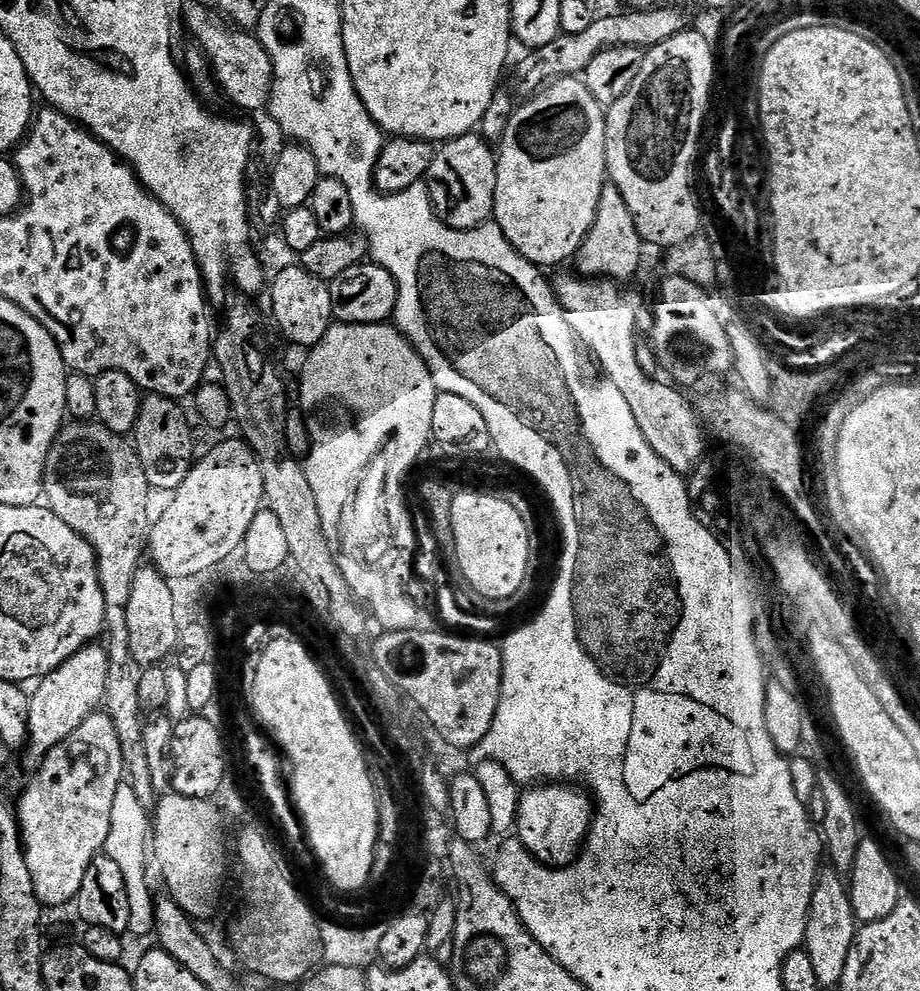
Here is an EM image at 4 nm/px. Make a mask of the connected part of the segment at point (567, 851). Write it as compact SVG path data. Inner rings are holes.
M564 782L532 786L520 797L515 831L528 853L548 868L566 868L580 855L592 825L594 800L587 791Z

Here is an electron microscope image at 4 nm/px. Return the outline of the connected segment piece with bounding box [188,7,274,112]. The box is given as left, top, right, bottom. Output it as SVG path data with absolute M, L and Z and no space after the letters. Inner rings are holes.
M211 7L209 8L190 9L188 28L192 31L193 38L200 43L197 44L199 51L210 61L210 71L219 91L221 88L228 95L229 102L237 104L244 112L260 112L263 108L265 111L272 99L274 66L272 56L266 54L263 39L256 37L255 40L251 31L241 30L225 22Z

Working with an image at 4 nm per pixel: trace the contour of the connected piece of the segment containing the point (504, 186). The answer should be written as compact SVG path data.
M574 76L552 81L544 91L521 104L524 105L513 111L504 139L498 144L494 223L529 264L564 264L567 260L569 263L582 246L590 226L594 226L598 198L602 198L608 180L606 112L594 94L590 94L583 79Z

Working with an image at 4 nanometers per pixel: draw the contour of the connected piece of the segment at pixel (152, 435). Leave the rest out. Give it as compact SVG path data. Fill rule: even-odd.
M145 395L140 402L140 417L134 433L134 447L146 470L146 478L153 489L161 488L167 494L175 493L194 463L192 456L192 428L181 405L169 396ZM136 439L136 440L135 440Z

